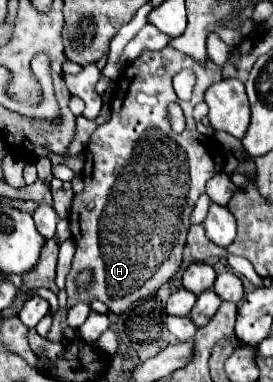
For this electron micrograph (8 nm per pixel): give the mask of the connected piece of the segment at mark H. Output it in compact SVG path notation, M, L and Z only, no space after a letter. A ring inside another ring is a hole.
M166 46L164 50L158 50L158 52L144 50L118 76L118 86L116 86L112 102L110 102L110 110L112 110L110 120L94 130L88 146L84 148L84 154L86 154L86 166L82 172L84 190L74 196L70 216L68 216L72 238L76 244L76 254L72 260L72 268L68 272L70 284L74 284L76 274L82 272L84 268L90 268L94 272L94 282L84 292L76 292L76 288L72 288L68 292L68 302L64 308L58 308L58 312L54 314L52 328L46 336L50 342L62 342L62 340L72 342L74 340L74 328L68 326L66 314L76 302L100 300L108 306L110 312L122 314L134 302L156 294L158 288L164 286L168 280L172 280L174 274L180 270L182 250L184 250L186 234L190 228L190 220L188 220L190 212L192 212L198 196L204 194L206 182L212 176L220 174L222 164L224 164L224 160L222 160L224 150L220 148L220 144L208 136L202 136L196 130L196 122L192 118L192 108L194 108L194 104L202 102L206 88L212 86L214 82L222 80L220 70L222 68L216 66L208 58L206 58L206 64L202 66L194 58ZM182 68L192 68L198 76L198 82L196 82L192 100L190 102L180 100L180 106L186 116L186 130L182 134L176 134L170 128L168 104L178 102L178 96L172 88L172 78Z

